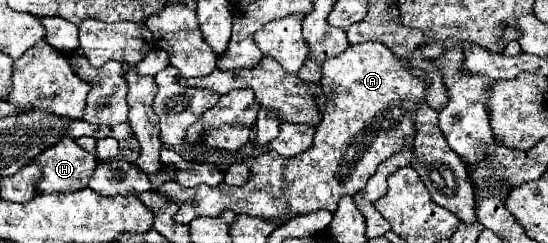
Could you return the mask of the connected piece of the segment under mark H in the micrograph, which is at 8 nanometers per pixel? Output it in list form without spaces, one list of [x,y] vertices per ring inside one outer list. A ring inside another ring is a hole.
[[[62,138],[56,146],[48,148],[46,152],[42,152],[36,160],[34,160],[40,168],[44,178],[38,182],[38,194],[48,194],[48,192],[74,192],[78,188],[86,188],[90,174],[94,172],[94,166],[98,164],[98,160],[94,158],[94,154],[82,150],[72,138]]]

